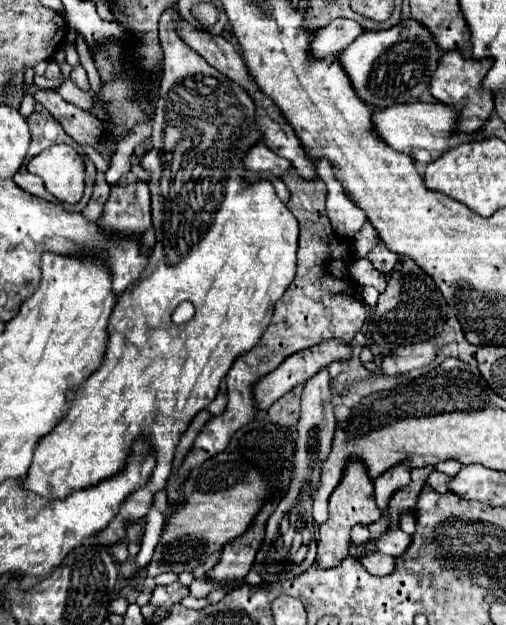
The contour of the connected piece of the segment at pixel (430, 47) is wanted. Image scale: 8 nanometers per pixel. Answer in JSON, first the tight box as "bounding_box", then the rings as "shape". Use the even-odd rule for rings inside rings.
{"bounding_box":[340,19,442,107],"shape":[[[406,19],[390,29],[364,31],[340,53],[340,61],[362,101],[374,107],[390,107],[418,101],[430,89],[430,77],[442,53],[434,35],[424,25],[416,19]]]}

